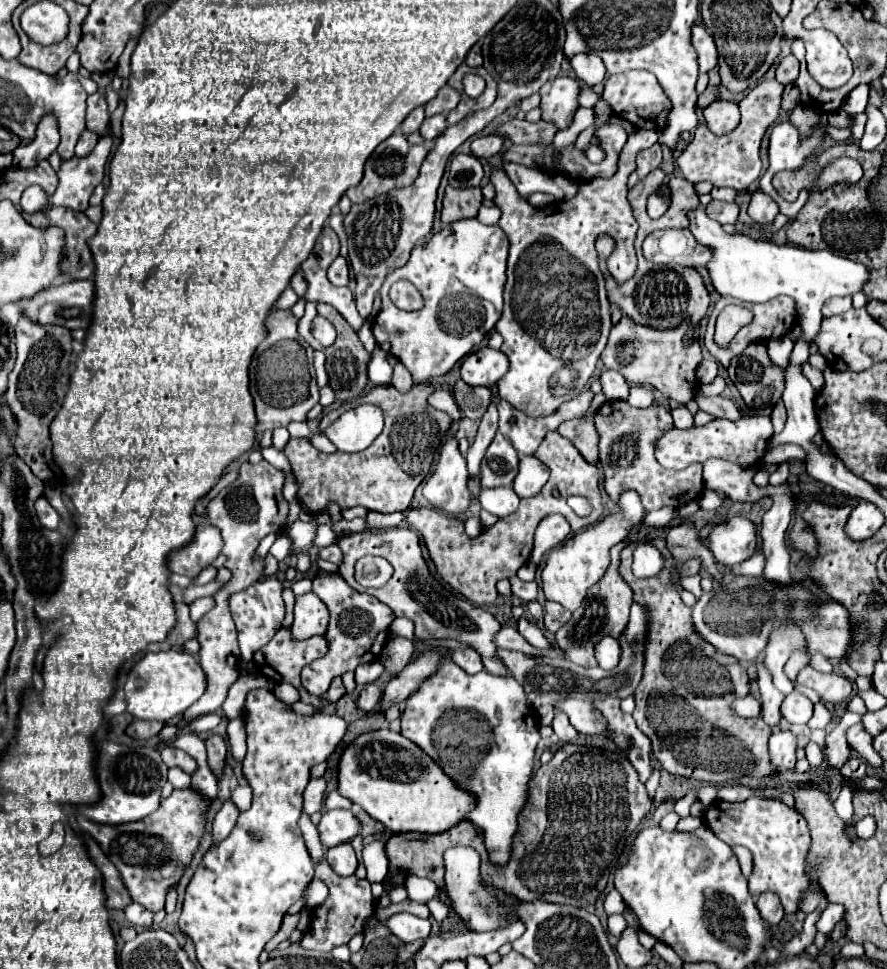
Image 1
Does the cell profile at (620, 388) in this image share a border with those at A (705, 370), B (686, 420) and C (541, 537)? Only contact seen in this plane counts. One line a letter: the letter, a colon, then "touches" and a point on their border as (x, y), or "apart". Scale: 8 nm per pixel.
A: apart
B: apart
C: apart

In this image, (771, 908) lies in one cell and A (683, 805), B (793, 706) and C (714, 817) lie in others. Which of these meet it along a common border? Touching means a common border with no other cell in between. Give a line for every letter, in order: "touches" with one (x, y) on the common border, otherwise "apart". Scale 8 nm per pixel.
A: apart
B: apart
C: touches (776, 895)

